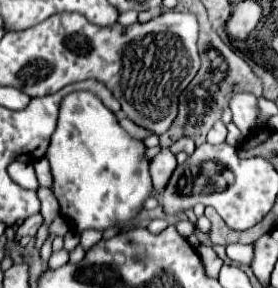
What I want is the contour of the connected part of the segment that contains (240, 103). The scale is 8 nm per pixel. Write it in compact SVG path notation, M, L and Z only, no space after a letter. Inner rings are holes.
M238 93L230 101L232 121L242 131L242 135L248 135L256 127L256 115L258 115L256 101L258 99L252 97L252 93Z

